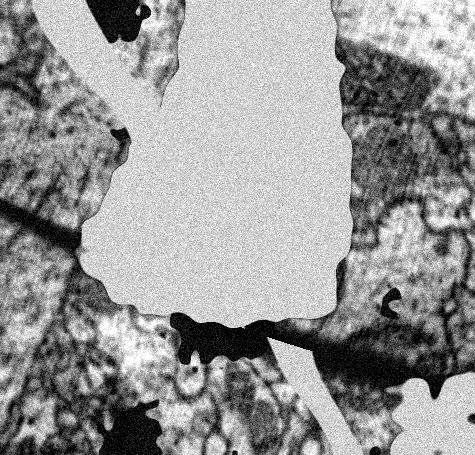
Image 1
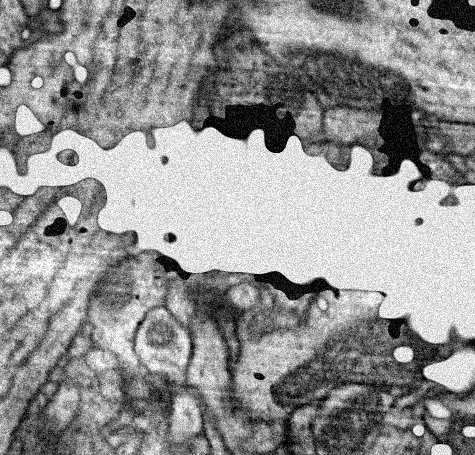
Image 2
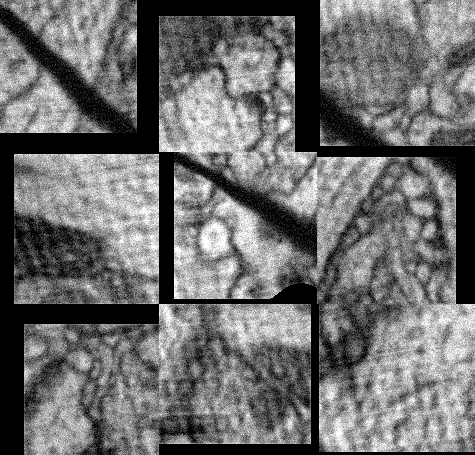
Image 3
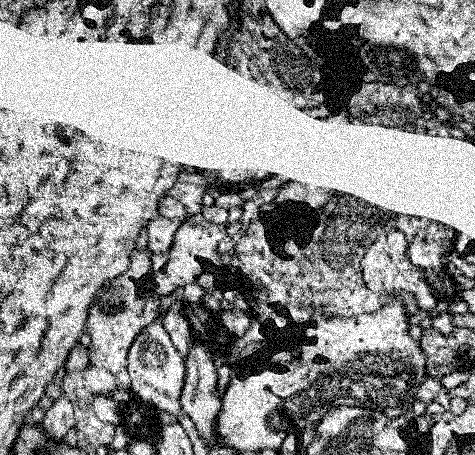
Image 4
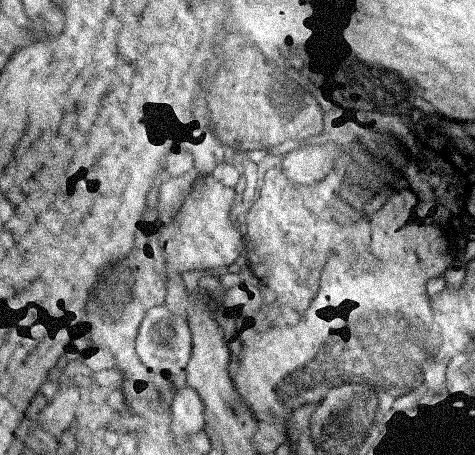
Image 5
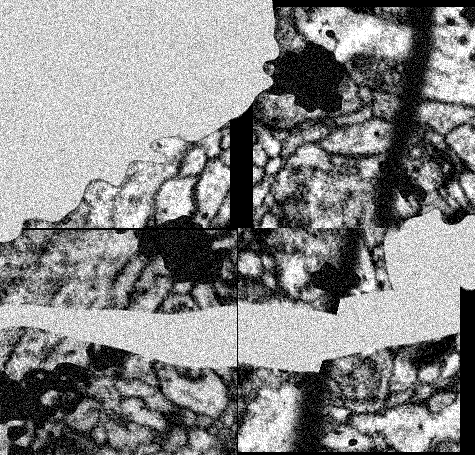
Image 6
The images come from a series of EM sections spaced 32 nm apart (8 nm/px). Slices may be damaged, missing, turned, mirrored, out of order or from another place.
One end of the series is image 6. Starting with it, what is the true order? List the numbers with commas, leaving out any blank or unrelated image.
6, 4, 2, 5, 3, 1

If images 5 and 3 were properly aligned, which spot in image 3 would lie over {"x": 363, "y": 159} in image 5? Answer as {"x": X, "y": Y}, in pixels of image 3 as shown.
{"x": 170, "y": 38}

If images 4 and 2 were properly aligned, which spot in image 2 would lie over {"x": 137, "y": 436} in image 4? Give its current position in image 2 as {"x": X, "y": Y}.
{"x": 145, "y": 410}

